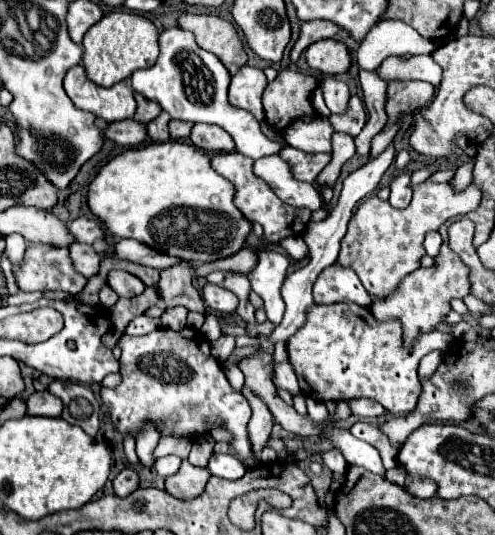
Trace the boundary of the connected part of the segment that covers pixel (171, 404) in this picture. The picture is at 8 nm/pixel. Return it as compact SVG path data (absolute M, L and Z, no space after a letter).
M156 328L146 336L122 336L120 348L122 382L116 388L100 390L100 398L108 406L112 422L120 432L136 434L144 420L152 420L158 428L168 430L164 436L194 438L206 432L206 426L202 426L204 420L218 418L234 434L232 446L242 456L244 466L252 468L258 462L254 460L246 432L250 406L230 386L222 364L210 354L210 342L202 332L194 332L194 328L182 328L180 332Z

